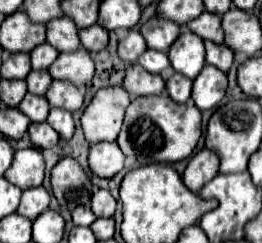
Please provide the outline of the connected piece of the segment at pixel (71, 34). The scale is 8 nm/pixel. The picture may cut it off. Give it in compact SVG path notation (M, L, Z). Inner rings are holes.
M69 16L55 18L47 22L47 42L53 44L59 52L73 52L81 46L79 42L79 30Z

